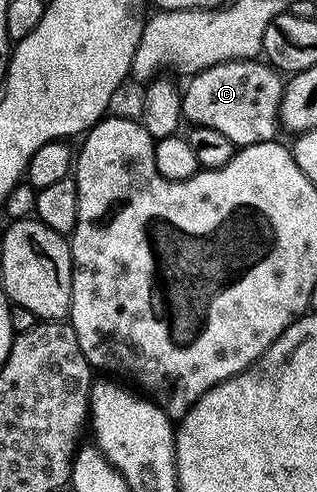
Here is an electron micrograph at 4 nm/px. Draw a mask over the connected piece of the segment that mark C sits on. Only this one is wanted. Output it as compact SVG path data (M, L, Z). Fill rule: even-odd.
M259 59L226 61L194 74L182 90L183 115L191 125L221 131L236 147L276 140L284 78Z

